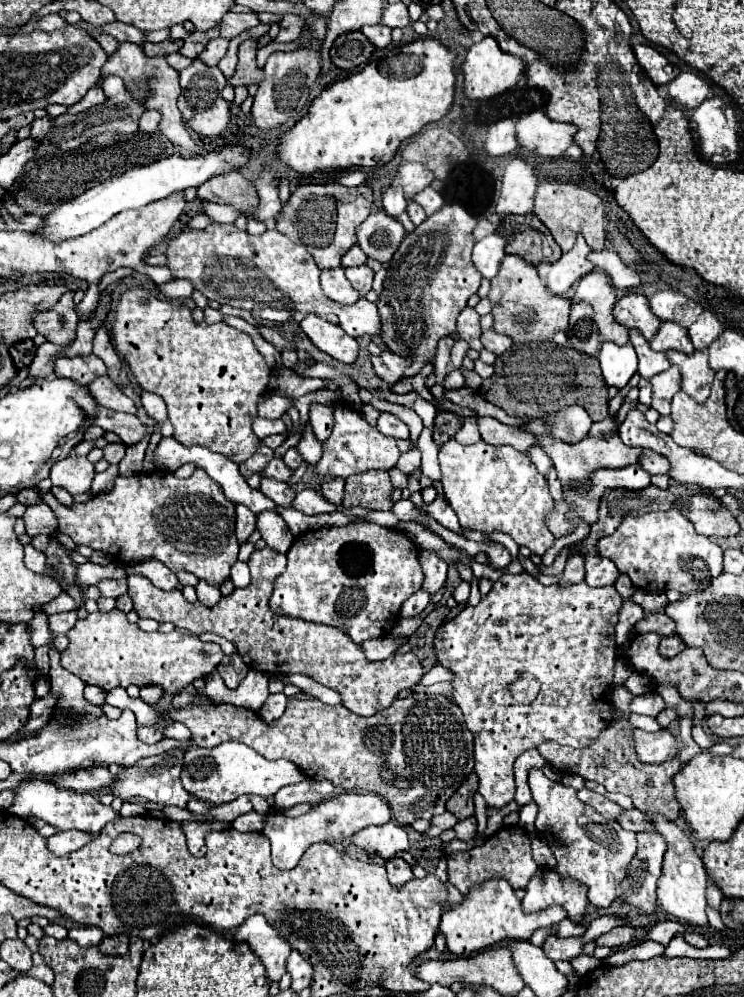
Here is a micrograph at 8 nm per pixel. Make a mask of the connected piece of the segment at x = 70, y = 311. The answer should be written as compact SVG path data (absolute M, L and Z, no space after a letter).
M65 293L53 311L37 315L33 321L37 331L47 337L47 341L55 345L69 345L75 341L75 329L77 329L77 313L73 303L73 293Z

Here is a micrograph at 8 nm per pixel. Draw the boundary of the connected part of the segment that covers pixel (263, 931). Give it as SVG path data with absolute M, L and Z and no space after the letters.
M253 915L243 925L239 925L235 941L249 943L251 951L265 965L267 977L271 981L279 981L287 971L285 961L291 953L291 945L277 935L277 929L273 929L263 915Z

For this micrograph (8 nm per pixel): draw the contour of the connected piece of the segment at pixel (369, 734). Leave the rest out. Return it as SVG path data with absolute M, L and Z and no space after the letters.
M411 693L405 699L395 699L391 707L371 717L355 715L343 705L325 705L319 699L295 697L291 697L287 703L287 711L271 723L265 723L251 709L215 703L191 703L181 709L167 707L163 717L183 723L199 747L215 747L225 741L241 741L267 759L289 759L291 763L297 763L309 779L327 779L347 791L373 791L389 803L399 825L411 825L415 819L431 819L433 815L443 813L449 797L473 773L473 735L463 723L461 709L443 695Z

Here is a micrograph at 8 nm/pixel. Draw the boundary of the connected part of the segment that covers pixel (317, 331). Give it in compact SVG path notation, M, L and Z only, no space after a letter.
M307 315L301 321L301 329L311 339L311 343L323 353L331 355L333 359L345 365L355 363L359 355L359 343L353 337L349 337L339 325L333 325L319 315Z

